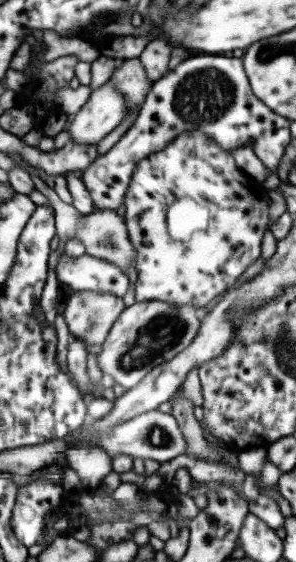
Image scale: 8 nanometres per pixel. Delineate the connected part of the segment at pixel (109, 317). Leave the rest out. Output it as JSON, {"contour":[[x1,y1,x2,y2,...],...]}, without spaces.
{"contour":[[78,290,69,292,68,299,59,299,59,312,64,319,66,328,72,337,78,337,84,344,85,349,90,352,92,351,97,362,97,356,101,354,101,344,106,338,109,328,112,326,114,319,117,318,118,314,124,310,124,304,120,296,114,296,107,292,94,292,93,290]]}

